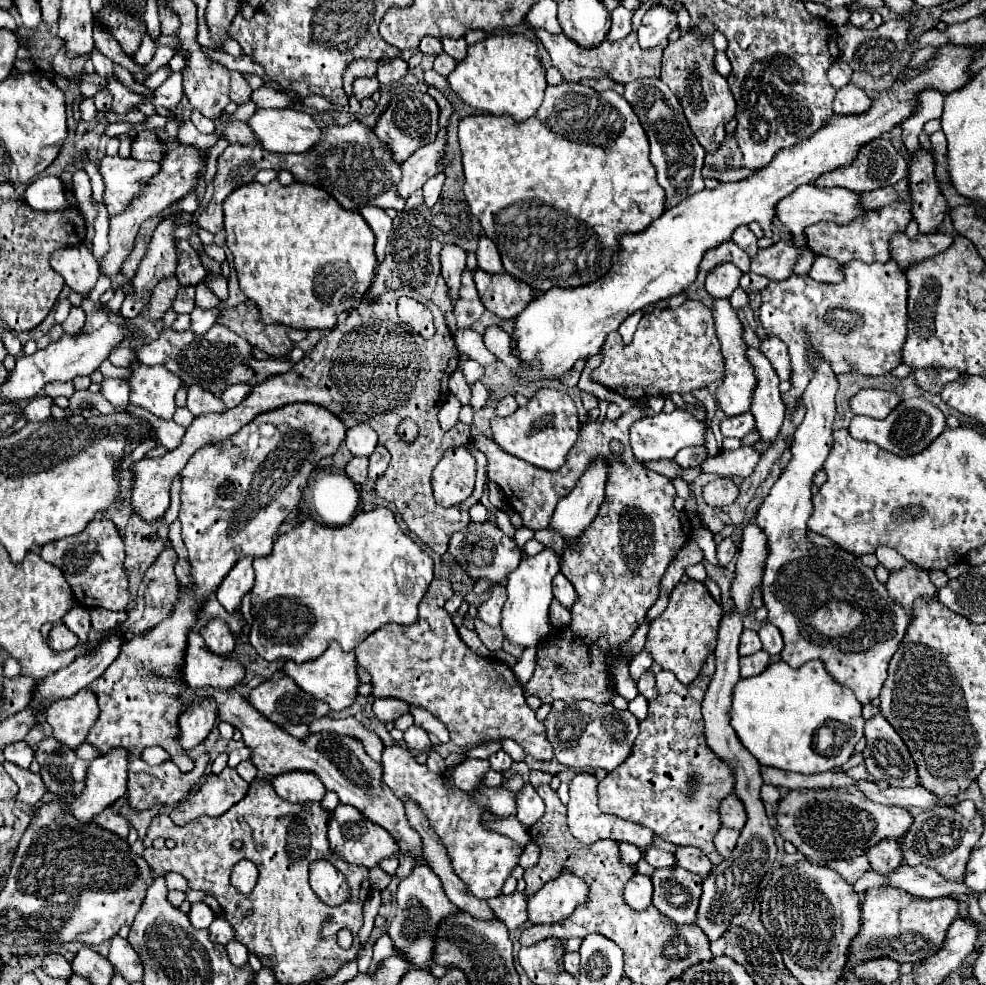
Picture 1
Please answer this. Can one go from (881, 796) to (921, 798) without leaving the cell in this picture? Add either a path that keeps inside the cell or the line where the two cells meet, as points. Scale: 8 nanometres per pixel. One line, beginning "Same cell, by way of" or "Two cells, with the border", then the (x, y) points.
Same cell, by way of (889, 800)

